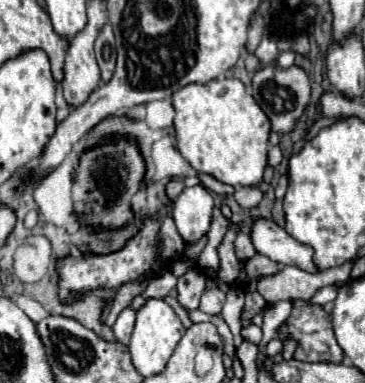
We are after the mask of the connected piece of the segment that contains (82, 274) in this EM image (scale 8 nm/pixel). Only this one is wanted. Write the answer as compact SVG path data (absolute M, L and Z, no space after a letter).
M147 220L145 226L141 228L141 232L127 242L127 246L121 252L109 254L109 256L83 256L83 258L63 258L57 262L59 268L59 290L61 290L61 300L67 302L73 298L73 292L77 290L93 290L97 286L103 288L119 288L125 282L137 280L143 272L147 272L153 264L153 258L157 254L157 246L155 246L155 234L159 230L159 222L155 220Z

